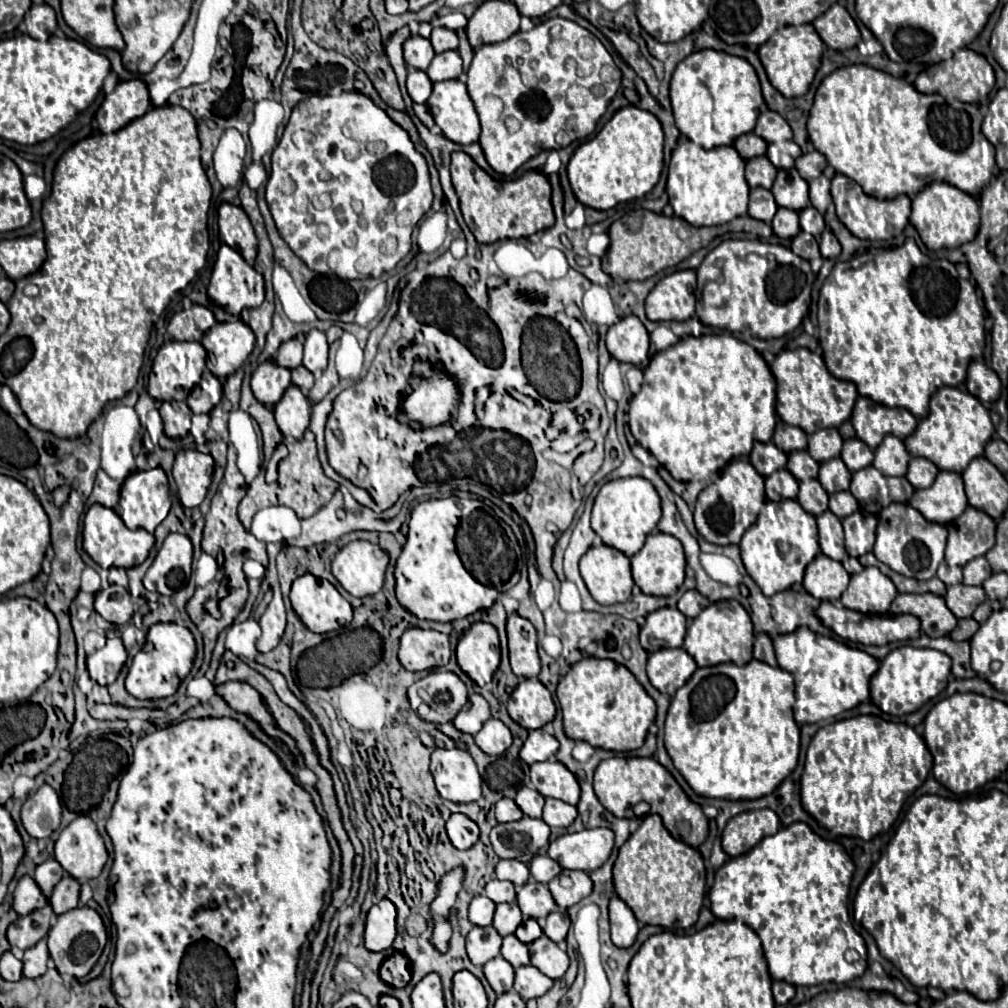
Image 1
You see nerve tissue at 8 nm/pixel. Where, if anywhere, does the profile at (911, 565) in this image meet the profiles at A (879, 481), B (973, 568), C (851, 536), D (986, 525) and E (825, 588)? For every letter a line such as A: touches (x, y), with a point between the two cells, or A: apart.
A: touches (891, 503)
B: apart
C: touches (875, 533)
D: touches (946, 542)
E: apart

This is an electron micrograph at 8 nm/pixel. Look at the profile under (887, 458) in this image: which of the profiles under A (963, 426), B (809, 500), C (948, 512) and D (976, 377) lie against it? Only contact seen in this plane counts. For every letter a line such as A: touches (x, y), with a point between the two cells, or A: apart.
A: touches (906, 448)
B: apart
C: apart
D: apart

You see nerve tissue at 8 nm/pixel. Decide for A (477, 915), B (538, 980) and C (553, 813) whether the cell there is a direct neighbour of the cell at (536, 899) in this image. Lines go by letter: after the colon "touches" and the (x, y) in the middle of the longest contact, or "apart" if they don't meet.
A: apart
B: apart
C: apart

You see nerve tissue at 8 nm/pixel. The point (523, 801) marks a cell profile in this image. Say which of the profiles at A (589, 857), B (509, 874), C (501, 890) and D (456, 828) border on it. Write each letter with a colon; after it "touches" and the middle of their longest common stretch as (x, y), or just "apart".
A: apart
B: apart
C: apart
D: apart

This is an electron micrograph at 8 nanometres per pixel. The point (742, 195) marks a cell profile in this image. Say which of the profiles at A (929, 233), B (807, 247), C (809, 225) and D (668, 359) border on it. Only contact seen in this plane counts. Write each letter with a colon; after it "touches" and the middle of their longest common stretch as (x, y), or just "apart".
A: apart
B: apart
C: apart
D: apart

